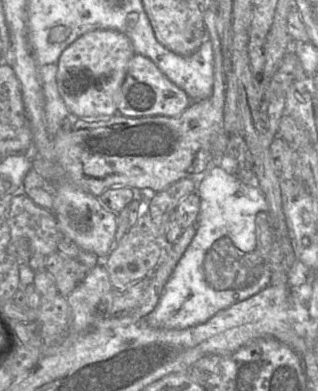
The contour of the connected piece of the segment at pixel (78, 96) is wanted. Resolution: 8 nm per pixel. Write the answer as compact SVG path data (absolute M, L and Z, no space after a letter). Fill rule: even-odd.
M115 30L90 31L69 45L59 58L56 80L60 96L70 113L88 118L116 115L118 95L127 74L128 63L135 54L130 38Z

